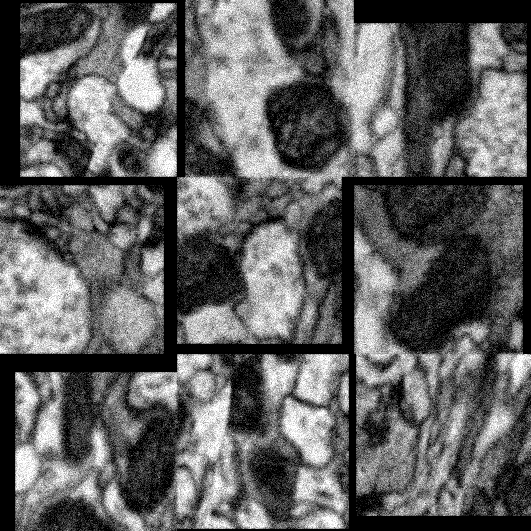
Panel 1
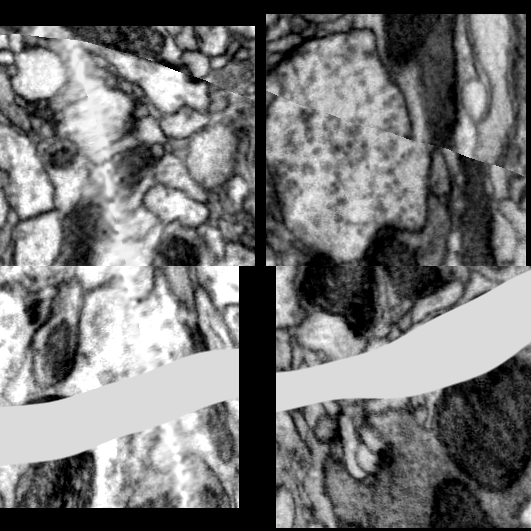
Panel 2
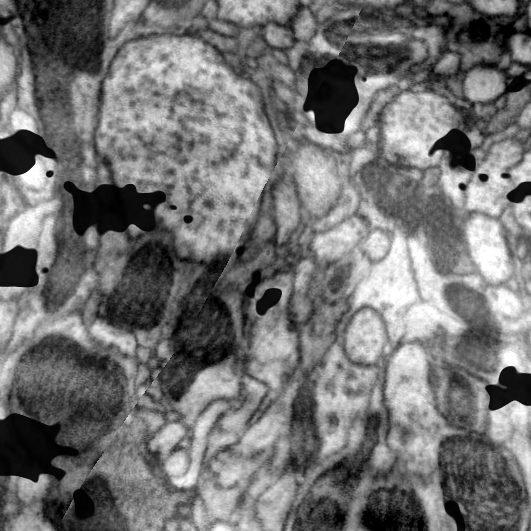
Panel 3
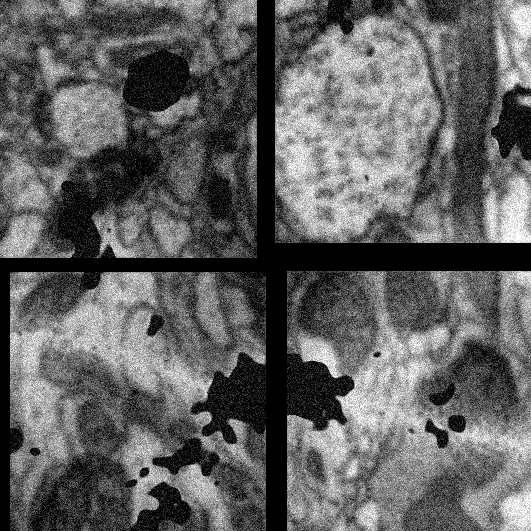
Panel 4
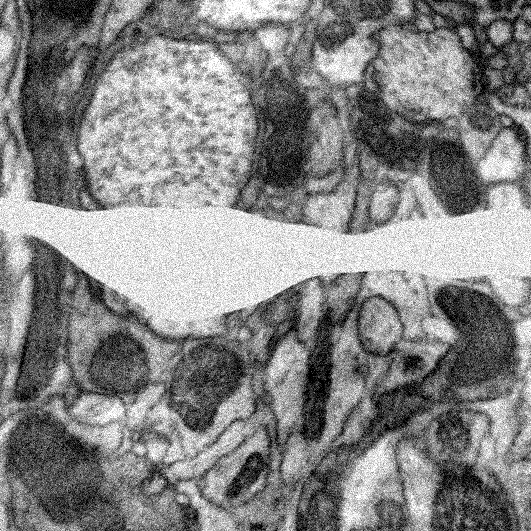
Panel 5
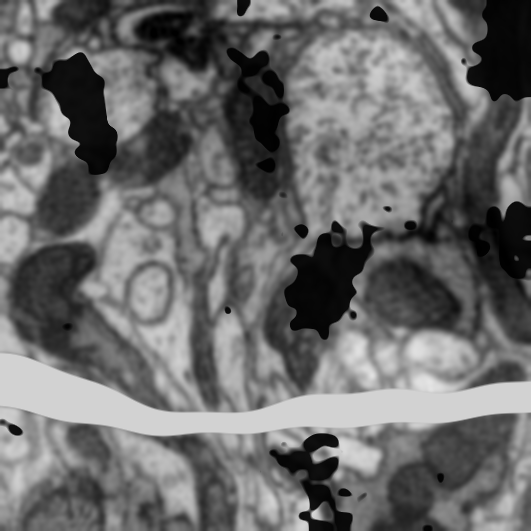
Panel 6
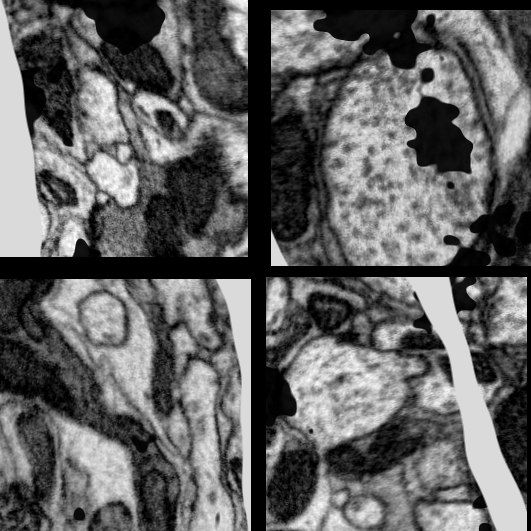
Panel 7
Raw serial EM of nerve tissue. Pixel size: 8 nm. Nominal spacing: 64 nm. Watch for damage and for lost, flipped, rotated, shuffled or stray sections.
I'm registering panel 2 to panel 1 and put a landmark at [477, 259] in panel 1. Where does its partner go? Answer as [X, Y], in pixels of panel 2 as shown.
[445, 498]

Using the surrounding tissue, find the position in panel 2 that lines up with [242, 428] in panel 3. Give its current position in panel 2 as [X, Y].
[304, 419]

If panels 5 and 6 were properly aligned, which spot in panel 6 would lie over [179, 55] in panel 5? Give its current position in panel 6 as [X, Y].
[357, 45]

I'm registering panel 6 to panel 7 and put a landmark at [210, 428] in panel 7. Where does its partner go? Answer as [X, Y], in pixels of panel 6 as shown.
[248, 405]

